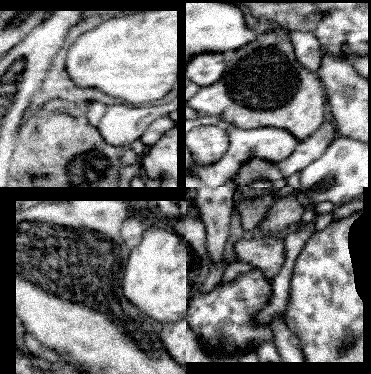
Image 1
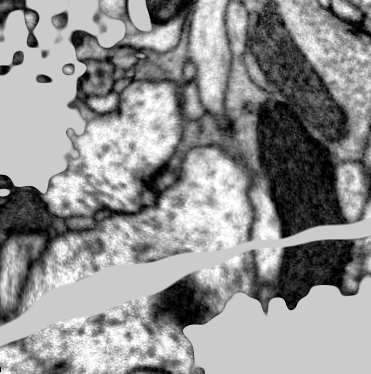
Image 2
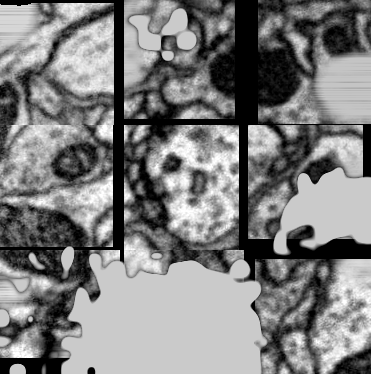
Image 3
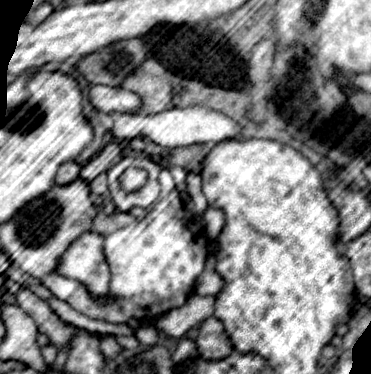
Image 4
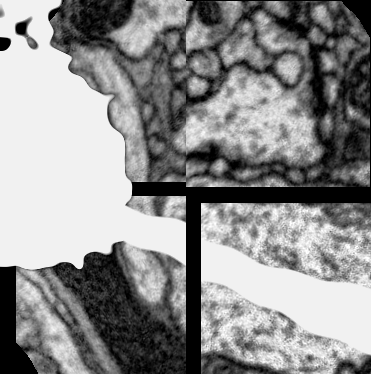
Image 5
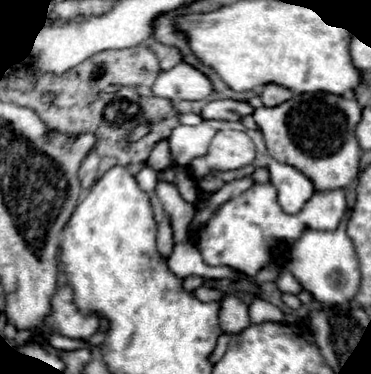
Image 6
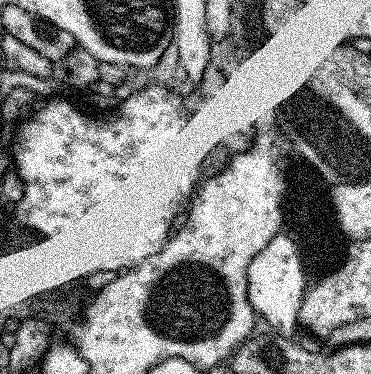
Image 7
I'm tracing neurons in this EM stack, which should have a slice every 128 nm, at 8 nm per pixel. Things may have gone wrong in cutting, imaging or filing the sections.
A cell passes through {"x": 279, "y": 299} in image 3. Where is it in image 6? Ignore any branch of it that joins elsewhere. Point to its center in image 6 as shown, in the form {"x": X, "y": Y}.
{"x": 235, "y": 316}

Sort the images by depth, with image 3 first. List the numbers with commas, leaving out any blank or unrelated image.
3, 1, 6, 4, 5, 2, 7

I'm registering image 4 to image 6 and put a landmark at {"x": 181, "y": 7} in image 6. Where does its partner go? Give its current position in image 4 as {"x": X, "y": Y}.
{"x": 77, "y": 42}

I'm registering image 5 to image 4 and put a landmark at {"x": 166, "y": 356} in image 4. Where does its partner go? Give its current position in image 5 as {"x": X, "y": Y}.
{"x": 355, "y": 121}

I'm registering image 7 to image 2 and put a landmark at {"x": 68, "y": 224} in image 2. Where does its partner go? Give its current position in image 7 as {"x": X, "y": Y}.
{"x": 91, "y": 285}

